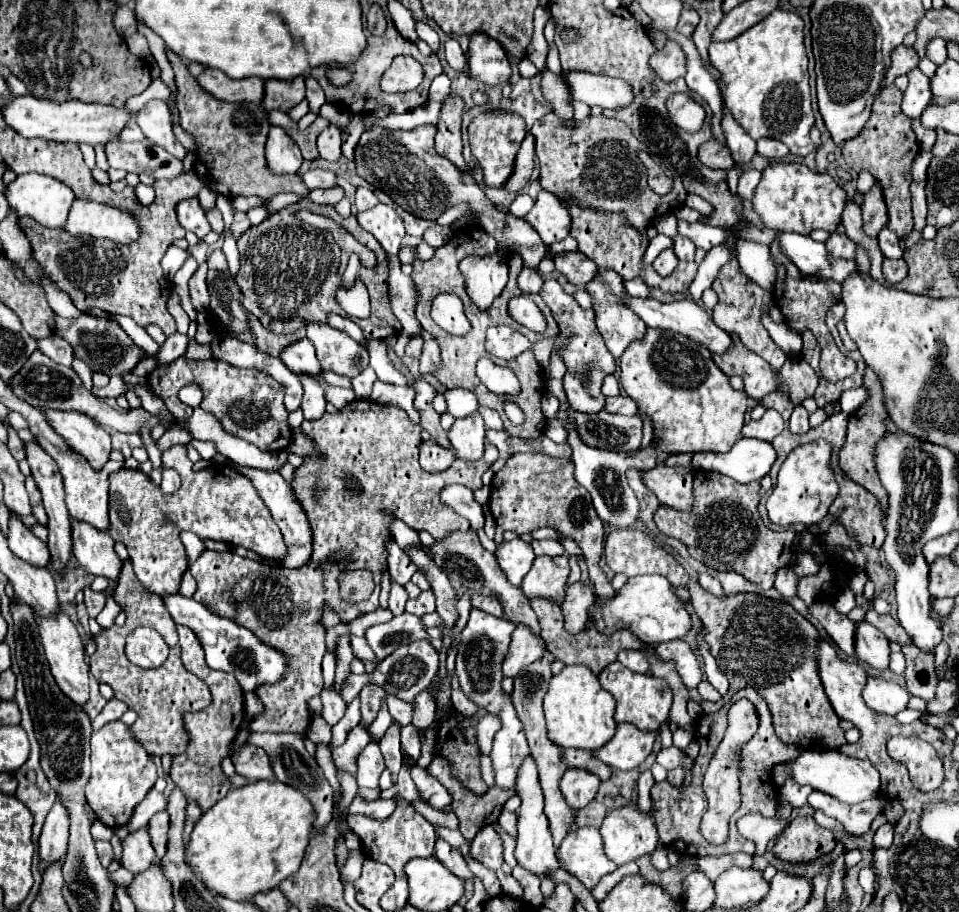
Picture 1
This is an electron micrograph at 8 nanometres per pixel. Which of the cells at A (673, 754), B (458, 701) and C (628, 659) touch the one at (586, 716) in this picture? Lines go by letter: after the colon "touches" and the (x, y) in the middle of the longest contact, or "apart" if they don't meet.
A: apart
B: apart
C: apart

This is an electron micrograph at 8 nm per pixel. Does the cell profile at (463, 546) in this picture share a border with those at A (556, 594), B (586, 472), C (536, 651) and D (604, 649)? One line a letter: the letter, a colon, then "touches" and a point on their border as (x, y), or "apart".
A: touches (524, 593)
B: apart
C: touches (528, 627)
D: touches (535, 615)

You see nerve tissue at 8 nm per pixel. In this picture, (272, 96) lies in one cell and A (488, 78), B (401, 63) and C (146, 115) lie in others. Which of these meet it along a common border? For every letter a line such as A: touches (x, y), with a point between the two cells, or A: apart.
A: apart
B: apart
C: apart

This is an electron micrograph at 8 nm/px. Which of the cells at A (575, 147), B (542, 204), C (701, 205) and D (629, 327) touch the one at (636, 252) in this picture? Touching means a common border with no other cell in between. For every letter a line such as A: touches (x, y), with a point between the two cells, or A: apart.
A: touches (609, 212)
B: touches (571, 220)
C: apart
D: touches (612, 269)

